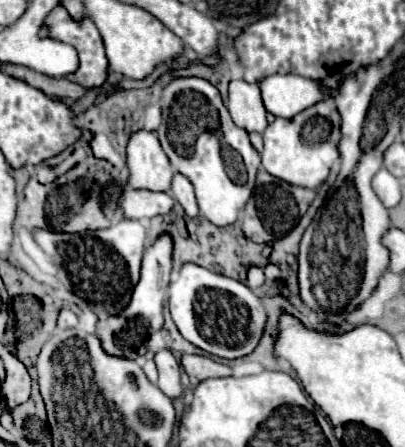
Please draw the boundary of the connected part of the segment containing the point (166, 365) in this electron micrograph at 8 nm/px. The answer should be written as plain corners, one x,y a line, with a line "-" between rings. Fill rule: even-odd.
163,350
155,356
155,364
159,368
159,388
169,396
169,398
181,398
183,394
183,384
179,380
181,370
177,360
173,358
173,354
169,350

